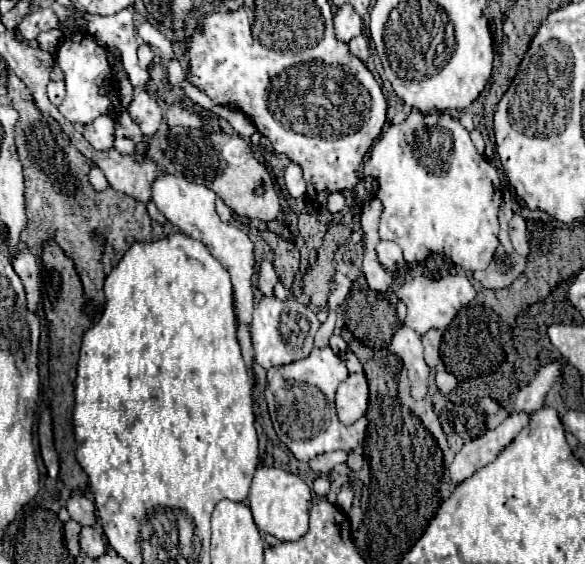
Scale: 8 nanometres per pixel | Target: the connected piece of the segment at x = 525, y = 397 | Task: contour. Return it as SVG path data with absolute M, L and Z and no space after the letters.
M559 360L547 362L545 366L541 366L537 376L517 394L513 411L535 412L535 410L543 408L545 406L545 396L553 388L555 380L561 376L561 370L563 370L563 364Z

